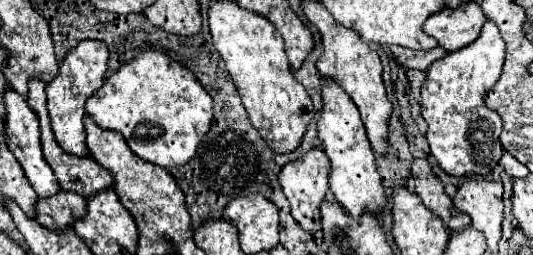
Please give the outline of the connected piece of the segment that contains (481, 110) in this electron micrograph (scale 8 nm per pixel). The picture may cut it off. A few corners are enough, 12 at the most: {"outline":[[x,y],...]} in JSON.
{"outline":[[481,36],[433,62],[421,86],[431,154],[451,176],[487,176],[503,156],[483,94],[505,42]]}

